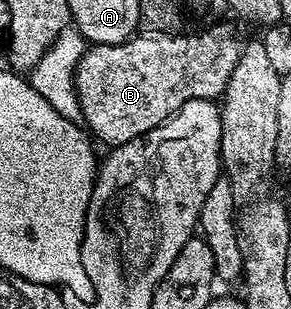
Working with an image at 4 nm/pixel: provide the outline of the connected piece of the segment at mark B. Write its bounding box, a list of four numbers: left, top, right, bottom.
[73,23,243,147]

